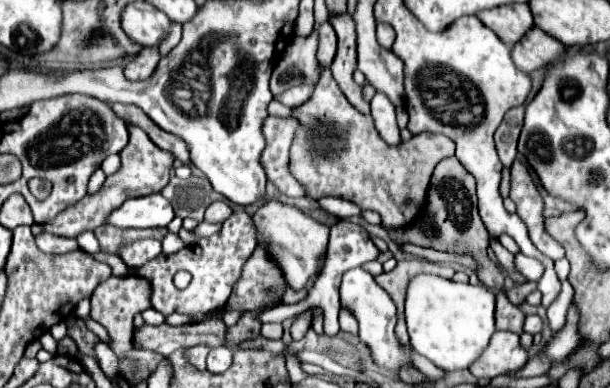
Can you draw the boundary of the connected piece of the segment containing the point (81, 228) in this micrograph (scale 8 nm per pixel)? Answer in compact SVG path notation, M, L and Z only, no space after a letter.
M130 127L128 131L130 131L130 143L120 151L120 159L122 159L120 169L114 175L106 177L100 191L96 191L92 195L86 195L84 199L80 199L78 203L62 209L62 213L58 213L54 219L44 223L42 227L44 227L46 233L76 239L80 233L94 231L96 227L104 225L106 215L110 215L110 211L118 209L126 199L144 197L144 195L150 195L150 193L160 193L166 187L166 183L170 179L172 165L174 165L174 157L168 151L162 151L160 147L156 147L142 129Z

